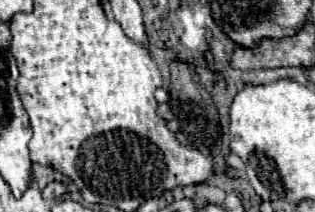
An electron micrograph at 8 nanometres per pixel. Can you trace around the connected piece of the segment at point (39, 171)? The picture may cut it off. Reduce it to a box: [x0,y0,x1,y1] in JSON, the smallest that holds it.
[32,163,54,189]

